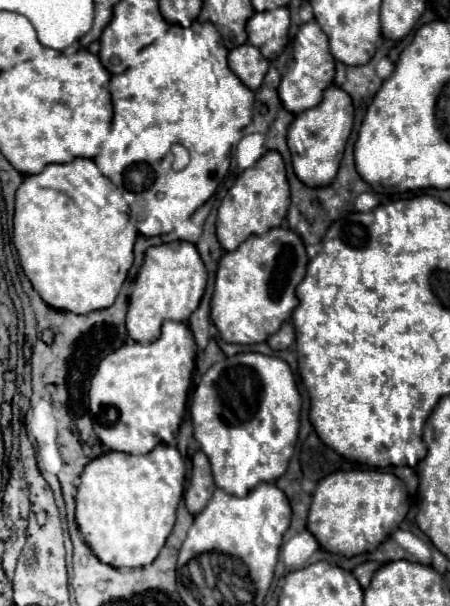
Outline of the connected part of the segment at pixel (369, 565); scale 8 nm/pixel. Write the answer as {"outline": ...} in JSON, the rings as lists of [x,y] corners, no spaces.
{"outline":[[[366,561],[366,563],[362,563],[362,565],[358,565],[352,573],[356,575],[356,579],[358,579],[358,583],[360,583],[360,587],[362,589],[366,589],[368,585],[370,585],[370,579],[372,579],[372,575],[374,575],[374,571],[378,569],[380,565],[376,563],[376,561]]]}

